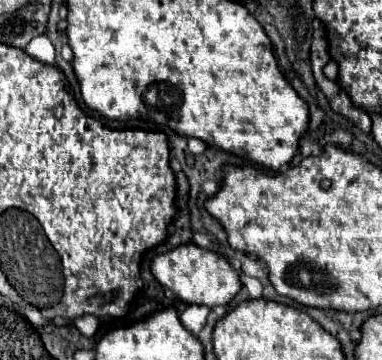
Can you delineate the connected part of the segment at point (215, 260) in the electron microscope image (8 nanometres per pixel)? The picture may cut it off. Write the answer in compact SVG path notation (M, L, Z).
M186 243L172 251L156 255L150 263L150 271L156 277L156 281L168 287L178 299L182 299L184 303L194 303L194 305L206 305L206 307L226 305L242 287L238 273L222 255L202 249L198 245L192 245L192 243Z

